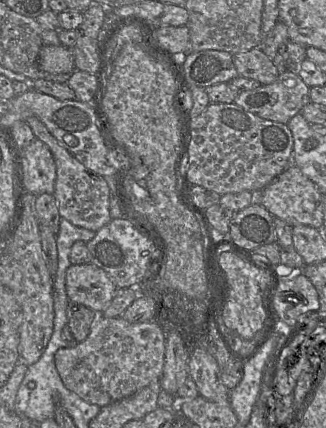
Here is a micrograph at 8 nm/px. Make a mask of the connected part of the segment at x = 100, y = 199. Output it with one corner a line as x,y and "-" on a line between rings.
35,116
26,119
34,135
50,149
56,164
56,182
54,196
62,218
73,225
97,232
111,221
110,188
104,176
96,175
79,162
57,139
47,127

